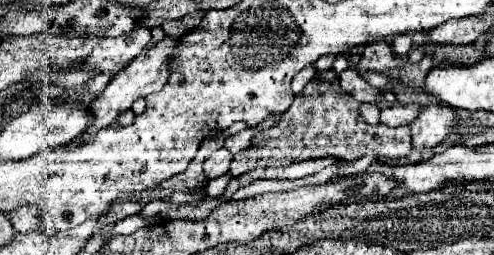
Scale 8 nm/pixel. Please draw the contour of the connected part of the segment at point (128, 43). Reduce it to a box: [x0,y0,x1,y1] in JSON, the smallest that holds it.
[82,30,152,74]

